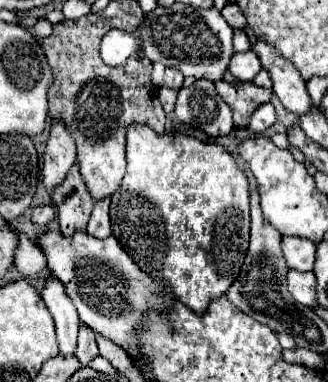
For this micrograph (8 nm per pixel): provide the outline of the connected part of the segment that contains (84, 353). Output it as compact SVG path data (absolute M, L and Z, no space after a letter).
M80 324L80 334L78 334L78 348L76 348L76 358L80 360L82 366L90 366L92 358L98 356L98 346L94 340L94 332Z

